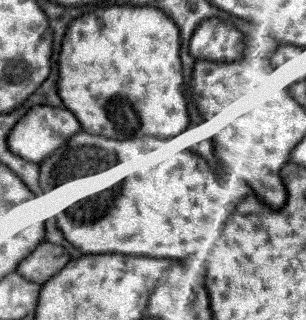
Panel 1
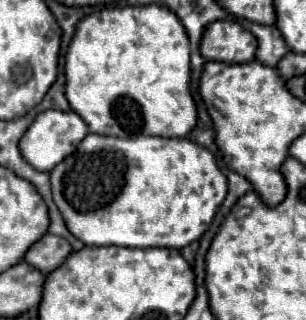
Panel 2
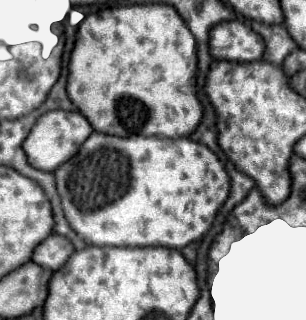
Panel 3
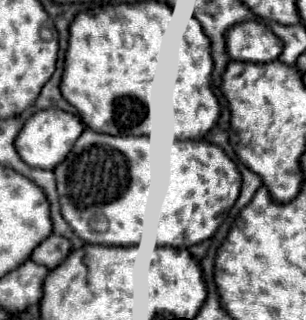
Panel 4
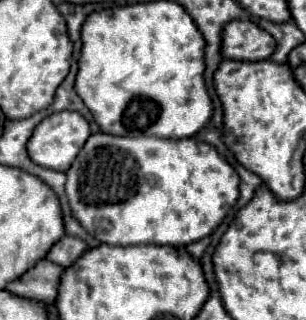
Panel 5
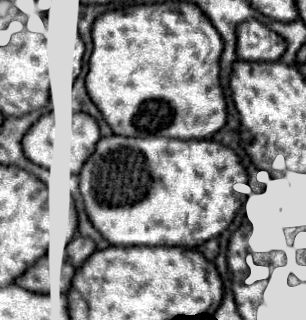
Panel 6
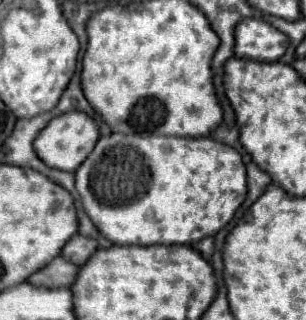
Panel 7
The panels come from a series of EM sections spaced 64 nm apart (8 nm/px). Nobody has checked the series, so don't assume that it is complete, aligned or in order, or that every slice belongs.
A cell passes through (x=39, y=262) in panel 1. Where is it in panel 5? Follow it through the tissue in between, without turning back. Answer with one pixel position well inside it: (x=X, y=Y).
(x=69, y=249)

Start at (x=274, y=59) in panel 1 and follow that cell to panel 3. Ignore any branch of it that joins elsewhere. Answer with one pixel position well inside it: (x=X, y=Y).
(x=300, y=60)

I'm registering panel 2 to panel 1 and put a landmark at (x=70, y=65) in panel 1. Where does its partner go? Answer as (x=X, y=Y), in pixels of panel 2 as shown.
(x=74, y=67)

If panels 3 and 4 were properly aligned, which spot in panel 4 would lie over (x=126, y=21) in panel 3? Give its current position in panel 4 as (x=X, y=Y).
(x=116, y=20)

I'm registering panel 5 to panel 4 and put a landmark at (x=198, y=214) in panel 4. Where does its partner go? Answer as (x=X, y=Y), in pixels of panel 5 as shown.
(x=191, y=213)

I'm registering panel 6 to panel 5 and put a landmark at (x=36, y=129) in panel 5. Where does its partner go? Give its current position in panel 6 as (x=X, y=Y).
(x=29, y=128)

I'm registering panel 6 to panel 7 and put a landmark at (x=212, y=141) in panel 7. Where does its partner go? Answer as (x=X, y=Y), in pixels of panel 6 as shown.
(x=221, y=143)

